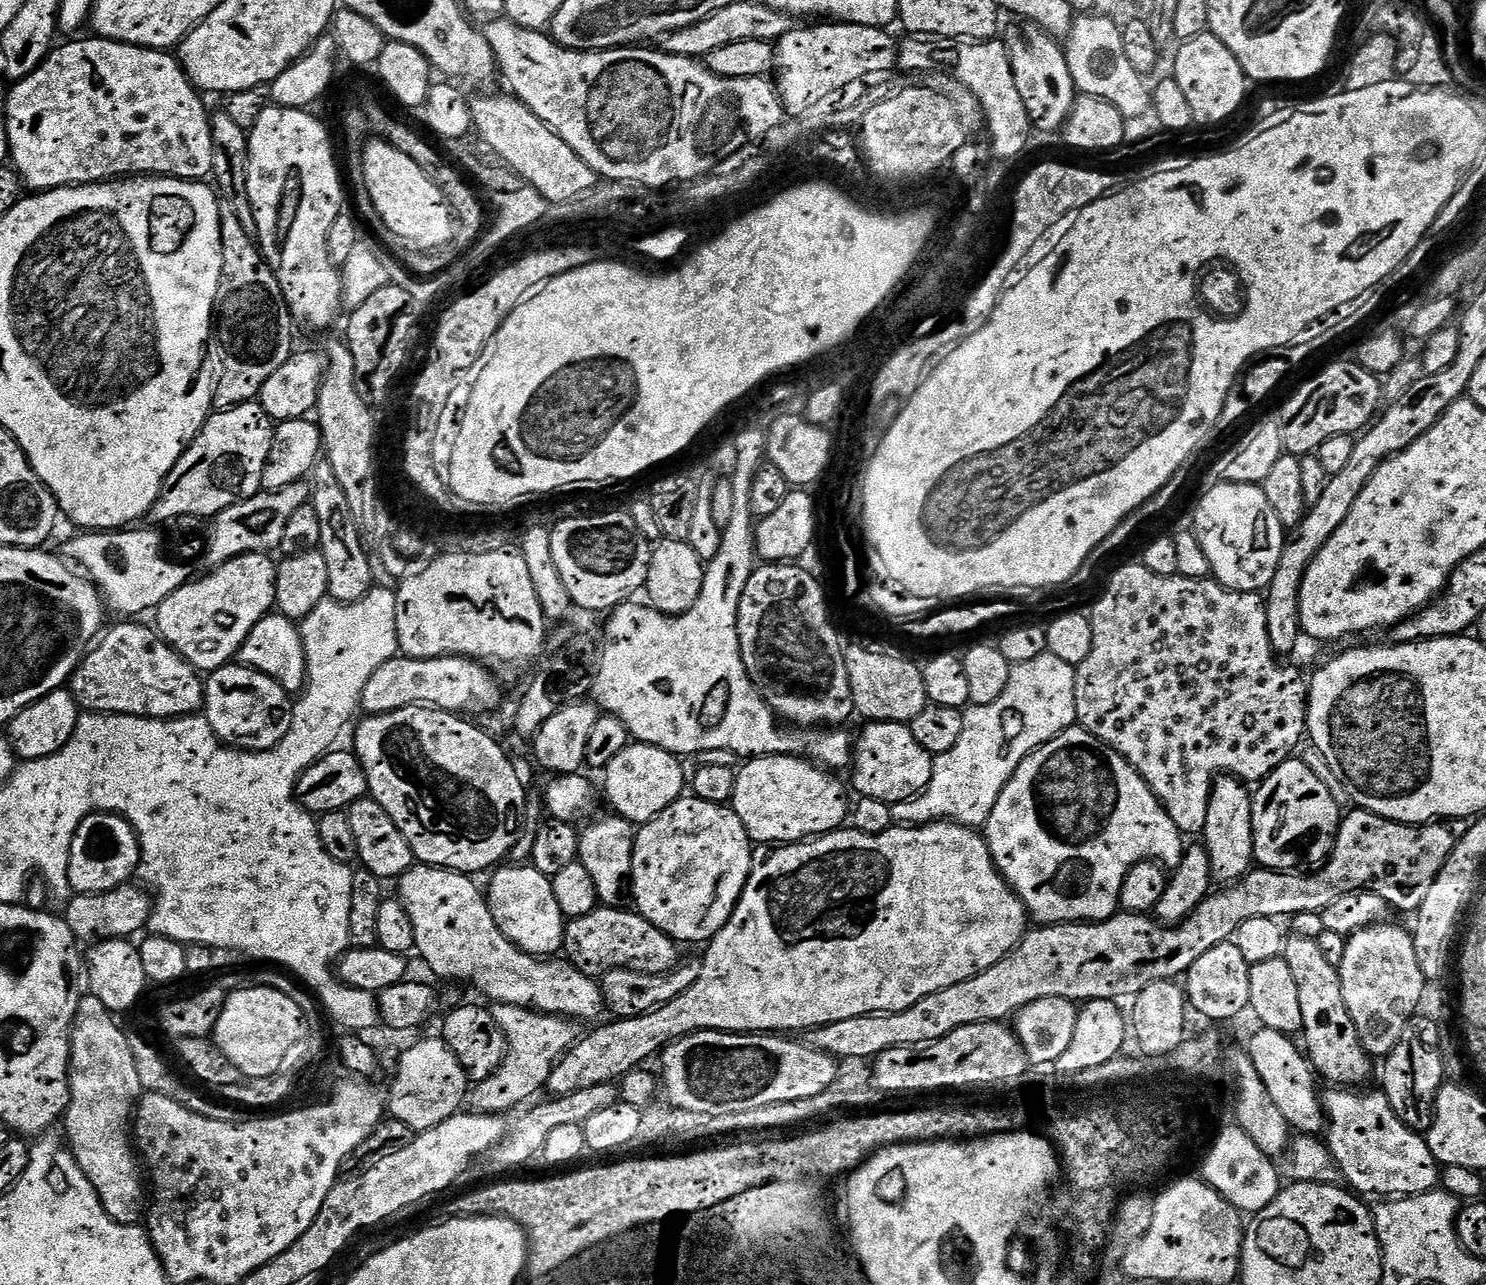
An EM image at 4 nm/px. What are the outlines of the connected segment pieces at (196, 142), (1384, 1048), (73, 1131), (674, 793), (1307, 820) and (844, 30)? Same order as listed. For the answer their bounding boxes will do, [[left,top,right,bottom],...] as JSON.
[[8,39,212,192],[1339,923,1426,1058],[62,994,146,1225],[602,742,686,824],[1252,758,1342,872],[774,22,898,114]]

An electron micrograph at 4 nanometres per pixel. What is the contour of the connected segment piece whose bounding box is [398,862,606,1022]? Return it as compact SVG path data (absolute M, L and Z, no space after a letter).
M419 862L398 881L398 899L406 906L406 914L410 914L410 922L414 922L415 951L432 967L436 976L444 980L465 980L473 984L492 1002L500 1004L517 1004L520 1007L531 1006L537 1012L551 1016L569 1017L576 1022L592 1020L600 1011L605 1011L606 1001L599 983L593 977L582 974L564 958L537 958L526 954L518 946L514 946L498 930L494 922L494 914L488 908L483 891L476 889L471 875L463 872L452 872L449 868L435 868Z

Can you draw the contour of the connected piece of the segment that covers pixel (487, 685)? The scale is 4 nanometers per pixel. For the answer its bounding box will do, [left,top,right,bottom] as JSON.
[360,655,500,714]

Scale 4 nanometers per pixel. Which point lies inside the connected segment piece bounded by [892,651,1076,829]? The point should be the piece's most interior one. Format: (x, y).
(1038, 704)

